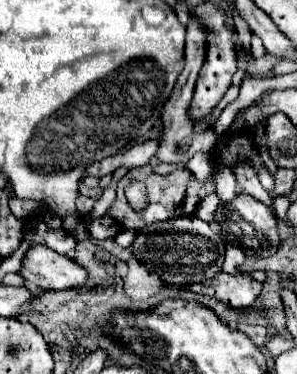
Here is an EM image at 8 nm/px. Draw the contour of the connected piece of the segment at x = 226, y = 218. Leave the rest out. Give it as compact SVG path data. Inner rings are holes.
M240 191L230 203L218 205L216 223L222 227L222 239L226 239L226 243L236 245L238 249L246 251L252 257L270 257L276 253L276 249L280 245L276 217L264 203L256 201L254 197L250 197L244 191Z

